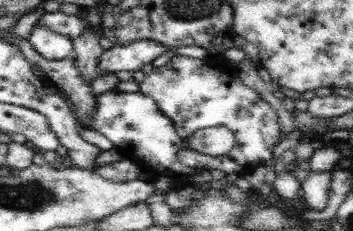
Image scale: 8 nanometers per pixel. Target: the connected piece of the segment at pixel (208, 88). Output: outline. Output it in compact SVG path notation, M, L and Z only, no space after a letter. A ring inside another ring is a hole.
M222 53L203 59L177 55L165 66L154 67L139 84L140 93L152 98L164 117L172 121L179 138L186 140L196 130L210 126L224 126L235 137L235 144L224 156L212 157L194 150L178 151L177 160L194 170L216 170L233 178L246 176L272 158L272 149L278 145L277 116L270 106L238 77L237 64L228 63Z

